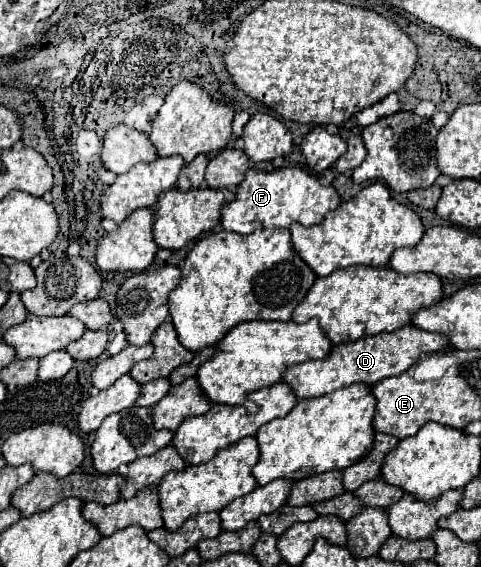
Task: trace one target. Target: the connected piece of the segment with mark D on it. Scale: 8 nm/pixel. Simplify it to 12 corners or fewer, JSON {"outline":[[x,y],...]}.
{"outline":[[415,326],[363,336],[283,372],[301,398],[407,372],[447,338]]}

